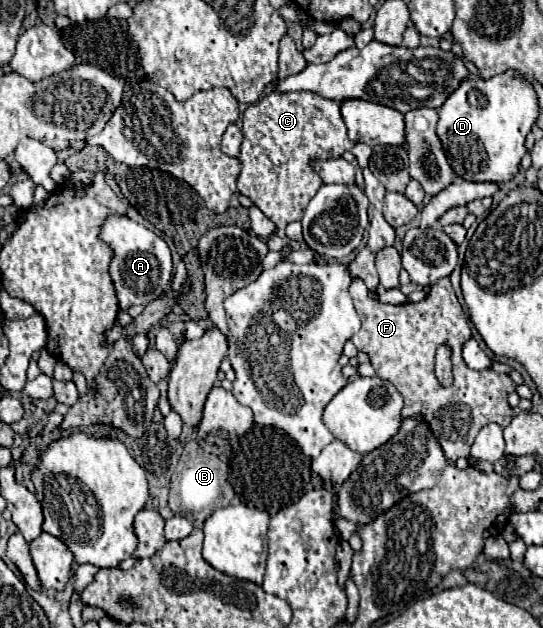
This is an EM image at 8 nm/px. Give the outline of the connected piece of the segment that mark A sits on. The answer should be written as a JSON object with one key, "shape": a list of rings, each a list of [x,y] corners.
{"shape":[[[109,214],[101,226],[99,238],[109,244],[113,258],[109,264],[109,274],[119,294],[119,306],[129,308],[133,304],[149,304],[159,298],[171,280],[171,252],[163,238],[155,236],[145,226],[133,222],[121,214]]]}

